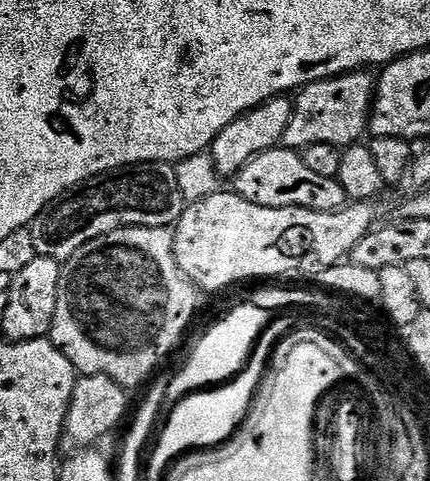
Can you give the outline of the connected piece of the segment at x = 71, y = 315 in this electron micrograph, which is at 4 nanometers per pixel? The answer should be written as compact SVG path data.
M134 226L125 228L117 232L109 232L109 236L97 236L97 240L89 240L85 248L77 248L69 260L62 263L61 280L57 288L57 312L53 312L53 324L51 325L51 343L57 347L65 357L70 358L76 371L80 375L104 374L109 376L117 385L124 388L139 386L159 365L163 362L163 357L178 344L183 338L183 333L187 330L187 325L191 322L191 317L195 314L195 309L199 306L200 291L181 272L177 264L175 255L175 235L165 226Z

